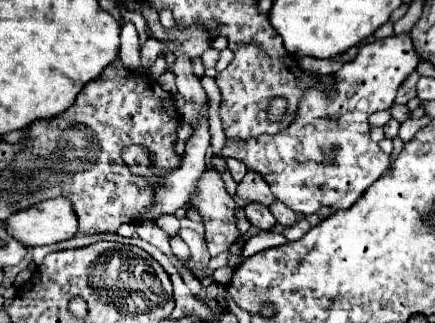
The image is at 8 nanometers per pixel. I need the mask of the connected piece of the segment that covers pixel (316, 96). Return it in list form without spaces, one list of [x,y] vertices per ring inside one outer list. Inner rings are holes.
[[[409,33],[365,43],[357,57],[335,73],[335,93],[313,87],[299,103],[299,119],[285,131],[247,141],[227,139],[221,157],[241,159],[249,171],[261,173],[273,195],[295,213],[311,215],[321,207],[349,209],[389,169],[389,155],[369,137],[367,117],[393,105],[399,85],[417,65],[419,53]]]

